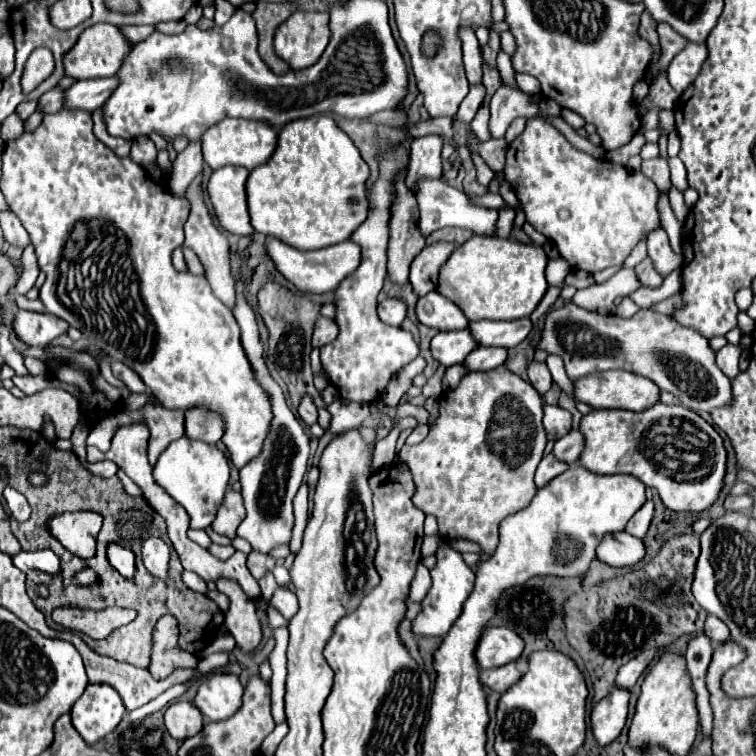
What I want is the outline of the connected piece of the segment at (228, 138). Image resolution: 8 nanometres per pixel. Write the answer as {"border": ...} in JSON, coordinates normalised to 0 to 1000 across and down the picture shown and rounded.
{"border":[[[296,157],[278,168],[267,179],[267,202],[270,213],[280,221],[280,226],[299,221],[299,218],[315,218],[333,226],[336,221],[354,213],[354,208],[362,202],[365,194],[365,173],[360,165],[347,160],[328,160],[328,157]]]}

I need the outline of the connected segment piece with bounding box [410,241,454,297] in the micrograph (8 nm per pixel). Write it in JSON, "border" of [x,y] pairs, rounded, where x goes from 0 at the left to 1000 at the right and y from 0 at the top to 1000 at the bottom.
{"border":[[[577,319],[571,324],[563,324],[561,332],[550,337],[542,353],[542,377],[553,393],[577,382],[579,356],[587,351],[587,345],[595,340],[598,332],[601,332],[601,321]]]}

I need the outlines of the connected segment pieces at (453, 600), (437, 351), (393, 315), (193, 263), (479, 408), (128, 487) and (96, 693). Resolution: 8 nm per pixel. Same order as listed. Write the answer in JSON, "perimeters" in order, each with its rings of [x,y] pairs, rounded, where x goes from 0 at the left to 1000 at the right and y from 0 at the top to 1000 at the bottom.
{"perimeters":[[[[585,716],[579,729],[577,729],[579,745],[577,750],[569,755],[571,761],[571,776],[566,782],[566,787],[558,792],[558,808],[556,813],[548,819],[545,835],[556,843],[556,840],[577,840],[577,843],[587,843],[595,829],[601,827],[601,821],[608,816],[614,795],[619,792],[619,787],[624,784],[627,776],[627,755],[614,745],[611,734],[606,734],[601,726],[590,724],[590,718]]],[[[619,435],[611,438],[582,438],[571,446],[569,464],[571,472],[585,480],[587,485],[611,480],[616,470],[630,459],[630,451],[624,448]]],[[[511,396],[500,403],[500,419],[511,430],[529,430],[537,419],[537,403],[529,396]]],[[[243,327],[243,340],[246,340],[246,353],[249,353],[251,361],[257,361],[257,364],[270,364],[267,348],[265,348],[265,343],[259,340],[259,335],[257,335],[254,329],[246,329],[246,327]]],[[[661,483],[651,491],[640,491],[640,493],[619,493],[611,499],[608,509],[601,515],[601,517],[593,517],[585,522],[582,528],[582,552],[577,557],[577,562],[571,565],[571,570],[566,573],[566,578],[548,589],[548,591],[540,591],[534,589],[532,597],[529,597],[529,604],[532,610],[537,610],[545,620],[545,628],[548,628],[548,636],[550,636],[550,655],[548,655],[548,668],[553,673],[558,673],[563,681],[577,681],[579,684],[579,697],[582,697],[582,705],[585,710],[590,713],[622,713],[622,716],[630,716],[638,729],[643,734],[651,734],[659,724],[659,694],[672,684],[672,681],[680,681],[683,676],[688,676],[690,671],[696,671],[704,657],[709,655],[709,642],[706,642],[706,623],[717,607],[717,599],[720,599],[720,591],[722,591],[722,570],[717,565],[717,525],[709,522],[709,515],[693,504],[690,499],[680,496],[669,483]]],[[[161,620],[156,622],[155,631],[159,634],[159,636],[161,636],[167,652],[177,657],[188,657],[185,646],[172,632],[168,631]]],[[[116,906],[98,930],[93,946],[98,964],[116,985],[122,985],[153,964],[164,946],[164,933],[146,906]]]]}

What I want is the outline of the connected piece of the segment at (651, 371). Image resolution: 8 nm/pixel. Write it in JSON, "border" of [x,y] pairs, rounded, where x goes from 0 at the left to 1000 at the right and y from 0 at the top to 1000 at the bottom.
{"border":[[[751,398],[720,417],[720,435],[709,464],[714,462],[725,470],[741,470],[757,504],[786,491],[825,488],[862,501],[876,517],[889,520],[915,544],[942,544],[968,533],[968,504],[950,488],[947,467],[939,462],[937,448],[860,409],[847,409],[828,422],[775,411]]]}

